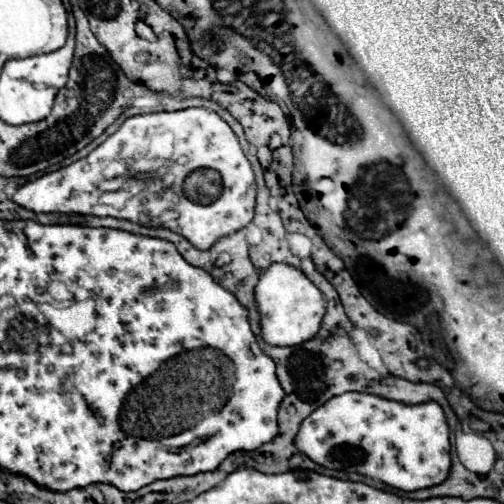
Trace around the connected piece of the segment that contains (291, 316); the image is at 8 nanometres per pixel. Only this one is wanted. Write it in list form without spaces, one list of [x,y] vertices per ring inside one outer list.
[[[270,264],[270,268],[260,276],[254,290],[256,306],[260,312],[262,338],[270,346],[298,346],[308,338],[314,338],[320,330],[324,318],[326,302],[324,294],[302,274],[302,270],[290,264]]]

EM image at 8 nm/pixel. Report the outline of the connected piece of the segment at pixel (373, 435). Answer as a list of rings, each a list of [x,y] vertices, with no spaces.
[[[344,392],[304,418],[294,444],[324,468],[358,472],[404,492],[436,486],[450,472],[450,430],[436,402],[406,406],[374,394]]]

